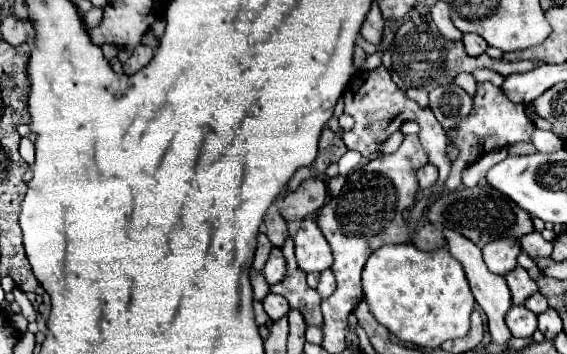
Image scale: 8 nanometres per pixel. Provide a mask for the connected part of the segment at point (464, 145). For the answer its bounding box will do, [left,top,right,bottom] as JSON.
[446,83,536,191]

